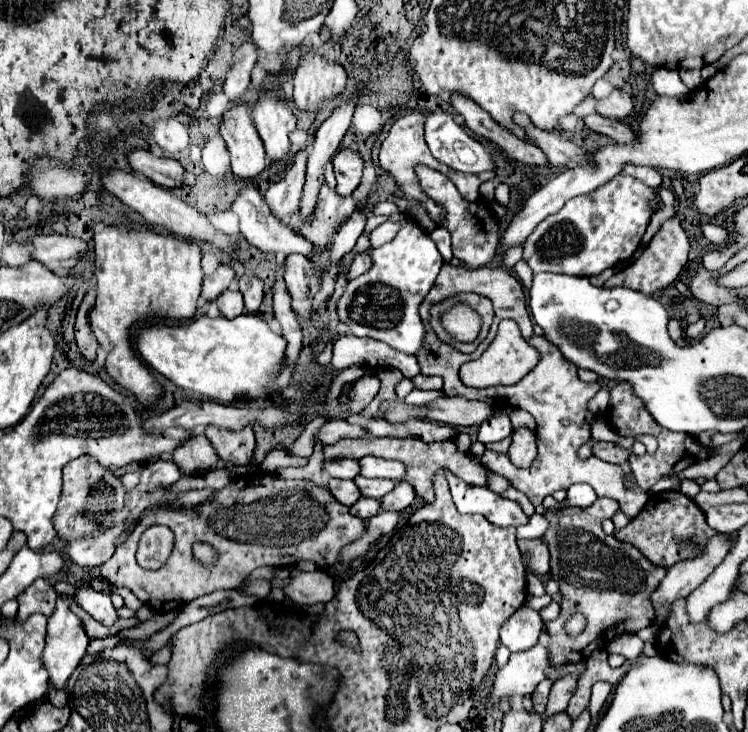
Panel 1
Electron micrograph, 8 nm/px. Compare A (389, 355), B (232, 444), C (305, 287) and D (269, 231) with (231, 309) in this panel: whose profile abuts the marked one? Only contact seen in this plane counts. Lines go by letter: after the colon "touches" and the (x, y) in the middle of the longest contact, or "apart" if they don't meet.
A: apart
B: apart
C: apart
D: apart

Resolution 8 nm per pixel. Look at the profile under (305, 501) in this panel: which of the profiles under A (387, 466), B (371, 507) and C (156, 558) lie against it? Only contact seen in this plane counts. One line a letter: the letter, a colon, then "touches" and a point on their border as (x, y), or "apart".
A: apart
B: touches (354, 515)
C: touches (172, 548)

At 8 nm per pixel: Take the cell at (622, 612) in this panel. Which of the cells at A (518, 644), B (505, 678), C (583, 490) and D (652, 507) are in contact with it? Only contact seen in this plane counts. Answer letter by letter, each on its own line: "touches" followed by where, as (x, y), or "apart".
A: touches (540, 632)
B: touches (546, 651)
C: touches (580, 506)
D: touches (640, 552)

